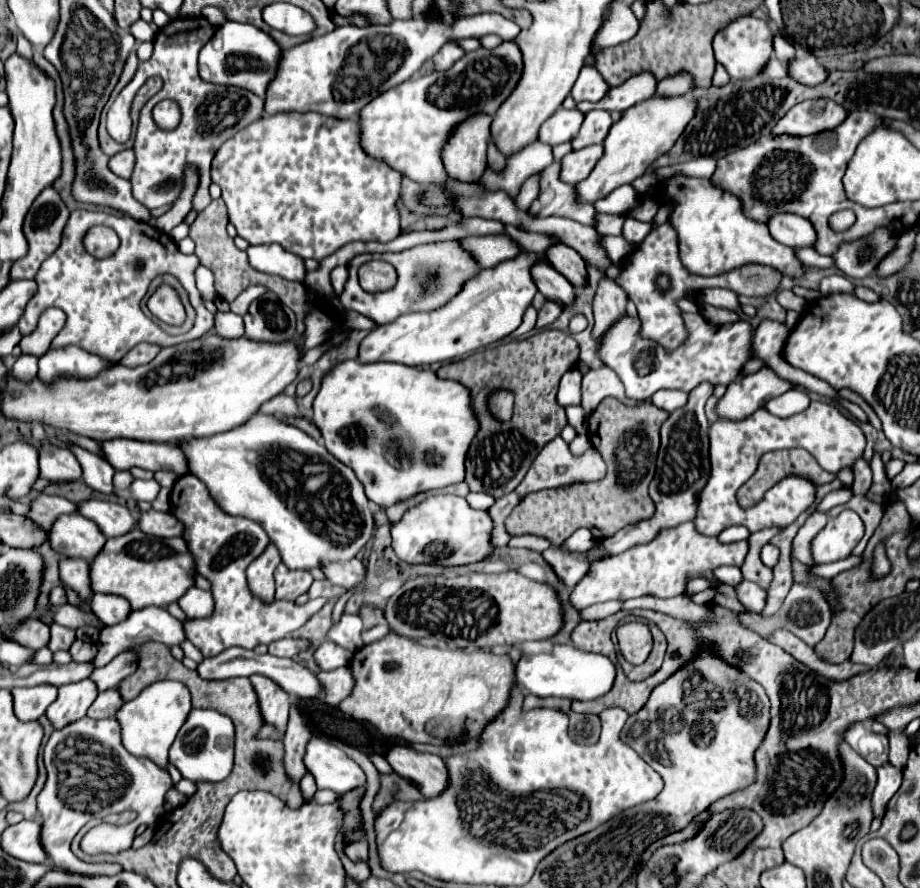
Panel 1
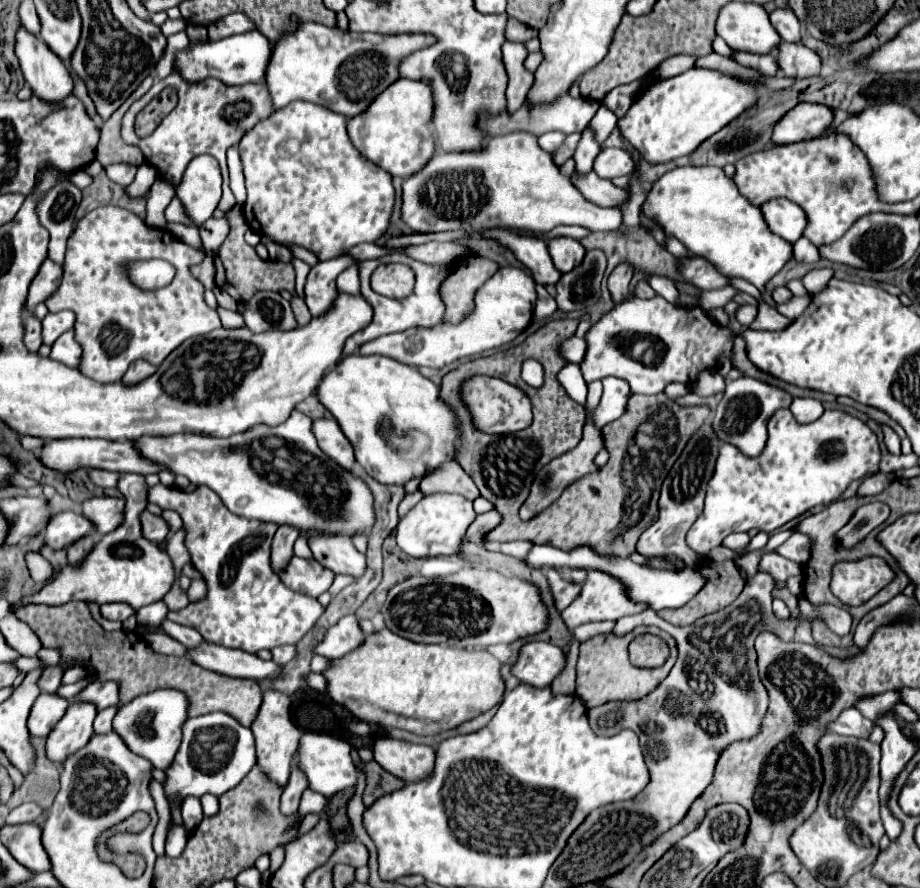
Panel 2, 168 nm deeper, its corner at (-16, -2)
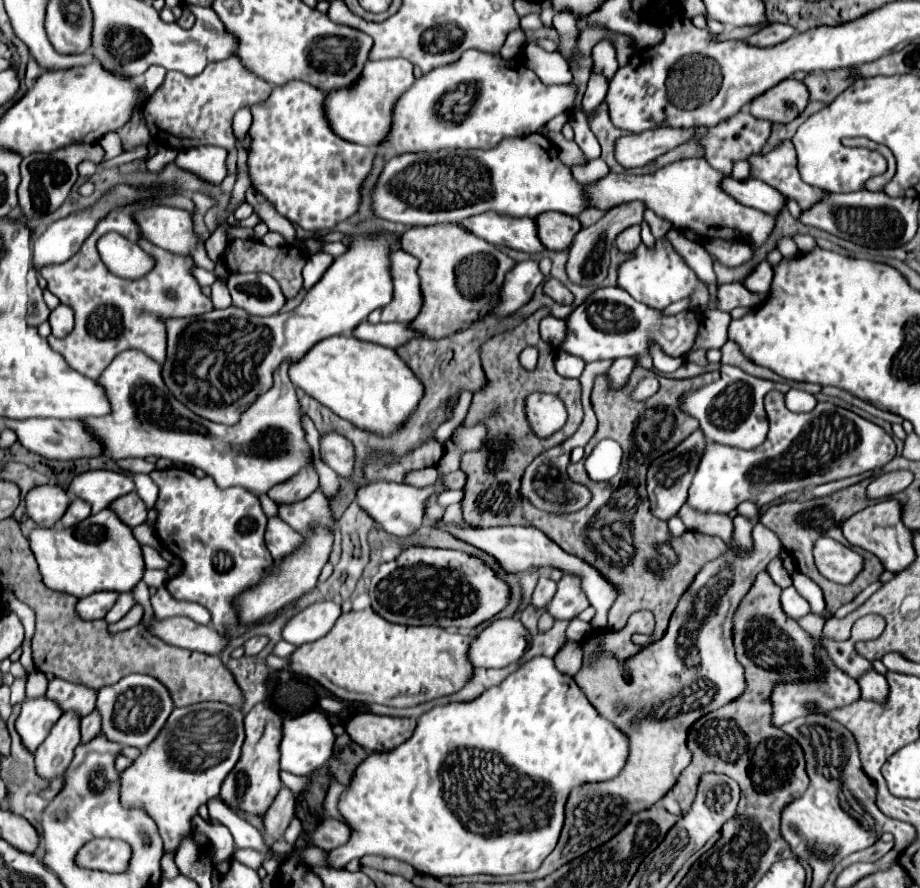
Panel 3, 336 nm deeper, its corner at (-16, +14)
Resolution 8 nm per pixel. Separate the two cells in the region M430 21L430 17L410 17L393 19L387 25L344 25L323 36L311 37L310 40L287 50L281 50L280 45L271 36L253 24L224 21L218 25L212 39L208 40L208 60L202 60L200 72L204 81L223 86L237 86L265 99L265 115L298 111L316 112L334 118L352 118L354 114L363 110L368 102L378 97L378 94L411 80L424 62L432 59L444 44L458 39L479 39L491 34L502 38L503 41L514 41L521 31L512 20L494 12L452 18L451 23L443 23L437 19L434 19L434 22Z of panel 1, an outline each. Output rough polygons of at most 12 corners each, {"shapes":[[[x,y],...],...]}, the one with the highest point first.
{"shapes":[[[494,12],[340,26],[281,50],[265,115],[352,118]],[[218,25],[204,81],[265,99],[281,54],[253,26]]]}

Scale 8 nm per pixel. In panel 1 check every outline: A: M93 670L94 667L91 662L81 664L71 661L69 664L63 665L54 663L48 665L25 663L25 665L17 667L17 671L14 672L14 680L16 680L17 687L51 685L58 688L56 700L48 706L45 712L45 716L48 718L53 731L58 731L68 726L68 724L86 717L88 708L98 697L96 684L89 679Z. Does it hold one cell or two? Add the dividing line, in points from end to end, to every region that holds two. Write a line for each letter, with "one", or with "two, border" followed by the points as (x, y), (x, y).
A: two, border (88, 678), (81, 678), (63, 684), (58, 688)

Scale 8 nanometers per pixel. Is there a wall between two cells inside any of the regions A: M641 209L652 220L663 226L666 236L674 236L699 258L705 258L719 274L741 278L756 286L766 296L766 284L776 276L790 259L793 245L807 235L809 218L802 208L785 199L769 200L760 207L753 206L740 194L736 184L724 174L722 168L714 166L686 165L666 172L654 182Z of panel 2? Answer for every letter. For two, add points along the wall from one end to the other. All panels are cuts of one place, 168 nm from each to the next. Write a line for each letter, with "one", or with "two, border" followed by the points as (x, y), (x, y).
A: two, border (760, 207), (759, 209), (767, 225), (792, 245)

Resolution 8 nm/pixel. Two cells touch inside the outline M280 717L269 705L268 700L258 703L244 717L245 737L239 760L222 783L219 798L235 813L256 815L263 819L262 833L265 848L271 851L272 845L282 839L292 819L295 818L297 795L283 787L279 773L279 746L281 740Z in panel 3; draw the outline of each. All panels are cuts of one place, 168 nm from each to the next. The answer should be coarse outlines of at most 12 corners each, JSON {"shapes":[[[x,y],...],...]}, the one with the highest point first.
{"shapes":[[[268,700],[244,717],[239,760],[219,798],[264,819],[283,787],[280,717]],[[282,787],[262,833],[265,848],[282,839],[295,818],[297,795]]]}

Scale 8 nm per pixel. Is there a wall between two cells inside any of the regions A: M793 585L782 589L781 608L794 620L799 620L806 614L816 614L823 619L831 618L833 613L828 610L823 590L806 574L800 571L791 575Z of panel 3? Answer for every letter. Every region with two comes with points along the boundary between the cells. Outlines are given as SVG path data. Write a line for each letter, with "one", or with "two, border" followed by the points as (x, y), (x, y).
A: two, border (793, 584), (793, 587), (809, 603), (812, 611)

